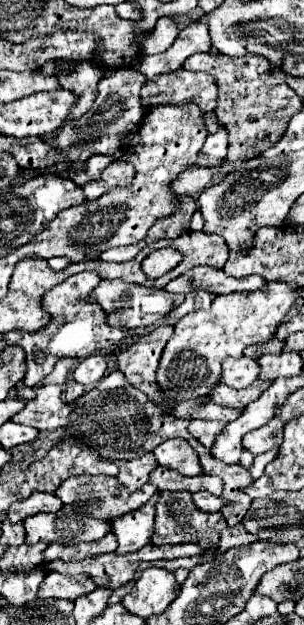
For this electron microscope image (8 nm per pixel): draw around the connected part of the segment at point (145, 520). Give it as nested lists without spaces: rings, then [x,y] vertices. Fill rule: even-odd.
[[[156,492],[156,496],[136,512],[128,512],[112,520],[112,532],[118,538],[116,554],[136,552],[142,546],[150,544],[150,536],[154,532],[154,504],[158,496],[160,494]]]

